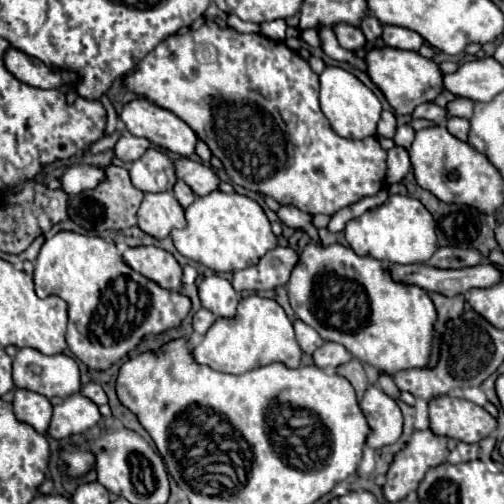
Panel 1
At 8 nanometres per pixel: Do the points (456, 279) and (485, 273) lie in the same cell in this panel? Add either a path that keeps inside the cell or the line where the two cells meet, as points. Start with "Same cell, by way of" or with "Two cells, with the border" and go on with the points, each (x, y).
Same cell, by way of (469, 271)

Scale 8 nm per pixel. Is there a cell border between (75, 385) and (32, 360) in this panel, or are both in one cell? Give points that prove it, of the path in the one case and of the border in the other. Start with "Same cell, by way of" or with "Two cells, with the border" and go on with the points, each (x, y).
Same cell, by way of (51, 368)

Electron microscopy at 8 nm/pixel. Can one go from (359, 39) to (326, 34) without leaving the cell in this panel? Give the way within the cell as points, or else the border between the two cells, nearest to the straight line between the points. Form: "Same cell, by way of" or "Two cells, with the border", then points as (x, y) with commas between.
Two cells, with the border (332, 28), (333, 32), (335, 32), (337, 40), (339, 41), (339, 44), (343, 48), (353, 51)

